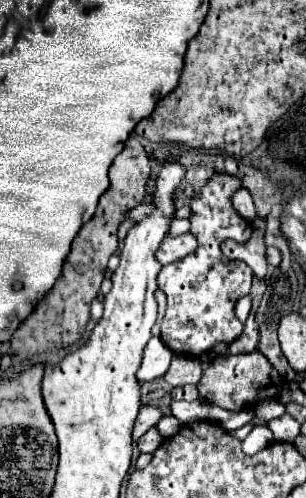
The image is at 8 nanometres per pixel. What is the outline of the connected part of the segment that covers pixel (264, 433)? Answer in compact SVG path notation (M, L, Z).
M256 425L248 437L242 441L242 451L248 455L254 455L258 449L264 449L268 443L274 441L272 431L266 425Z

